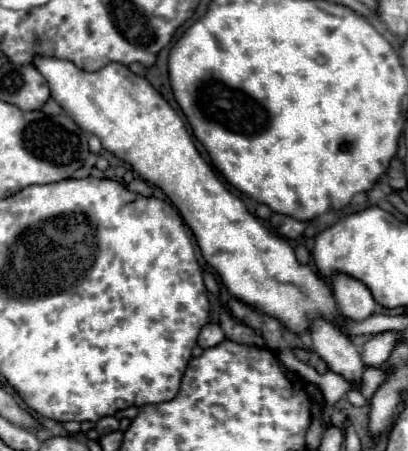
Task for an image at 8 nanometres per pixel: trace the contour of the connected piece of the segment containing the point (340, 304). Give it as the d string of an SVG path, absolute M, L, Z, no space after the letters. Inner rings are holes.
M335 274L333 280L333 294L337 300L337 308L343 316L361 322L375 314L377 302L373 300L373 294L365 284L359 280L347 276L347 274Z

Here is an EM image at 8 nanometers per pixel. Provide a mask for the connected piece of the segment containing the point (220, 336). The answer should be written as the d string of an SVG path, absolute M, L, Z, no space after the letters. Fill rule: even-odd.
M211 322L211 324L207 324L207 326L201 330L199 346L201 346L201 348L211 348L211 346L217 346L219 342L223 342L223 340L225 340L225 334L223 334L221 326L215 324L215 322Z

